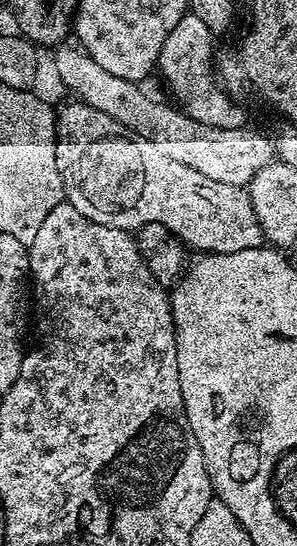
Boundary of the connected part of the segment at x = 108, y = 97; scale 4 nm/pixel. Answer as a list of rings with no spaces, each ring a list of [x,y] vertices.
[[[60,46],[55,52],[55,71],[62,83],[76,95],[80,102],[113,117],[119,124],[140,133],[141,137],[153,141],[173,161],[196,169],[213,181],[225,185],[248,186],[251,179],[269,162],[274,160],[274,140],[252,127],[219,129],[201,123],[184,110],[165,103],[153,101],[132,80],[114,77],[98,65],[87,53],[76,46]]]

